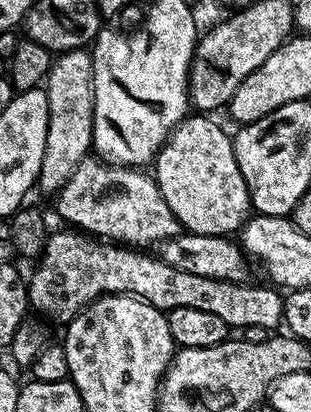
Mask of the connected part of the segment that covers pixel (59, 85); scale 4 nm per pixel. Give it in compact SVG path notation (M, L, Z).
M86 49L60 53L54 59L46 78L45 91L49 98L49 131L36 183L39 190L51 196L63 188L80 162L88 157L93 146L95 90L90 53Z

